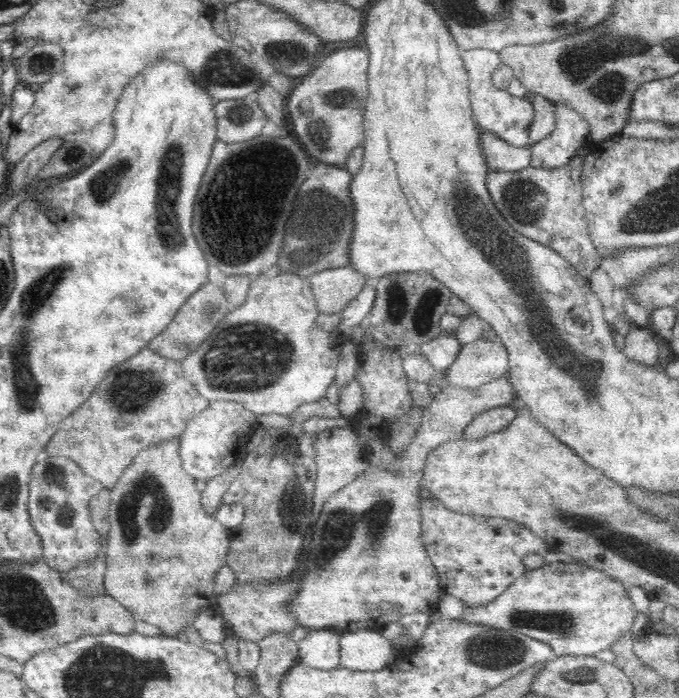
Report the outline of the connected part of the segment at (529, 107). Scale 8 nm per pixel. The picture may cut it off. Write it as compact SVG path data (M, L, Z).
M487 49L466 50L460 52L468 71L468 90L470 93L473 117L480 132L490 132L514 147L525 147L529 139L529 126L535 112L530 96L515 97L507 90L498 90L492 84L492 74L501 60L498 52Z

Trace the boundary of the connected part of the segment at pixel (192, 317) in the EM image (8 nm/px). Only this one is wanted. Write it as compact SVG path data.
M209 281L199 290L194 291L190 298L179 309L178 314L168 328L156 336L150 342L150 348L156 350L156 354L174 361L183 361L188 358L192 352L196 352L200 348L200 344L206 340L214 332L214 328L222 323L226 318L226 314L232 308L228 302L228 297L224 294L224 290L219 286L210 284Z

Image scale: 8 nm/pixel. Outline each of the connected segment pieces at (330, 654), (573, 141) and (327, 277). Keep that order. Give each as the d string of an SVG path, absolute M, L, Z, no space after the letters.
M316 630L297 642L298 657L315 669L332 670L340 666L341 634L336 630Z
M562 101L552 103L555 127L546 138L531 146L531 166L534 168L551 169L568 165L590 134L586 119L578 111Z
M350 266L324 270L309 278L316 307L324 315L341 314L346 305L369 284L366 277Z

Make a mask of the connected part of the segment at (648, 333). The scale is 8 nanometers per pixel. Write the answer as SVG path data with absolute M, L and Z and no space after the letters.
M635 327L625 338L625 345L621 347L623 353L630 359L644 366L655 367L660 360L656 333L649 327Z

